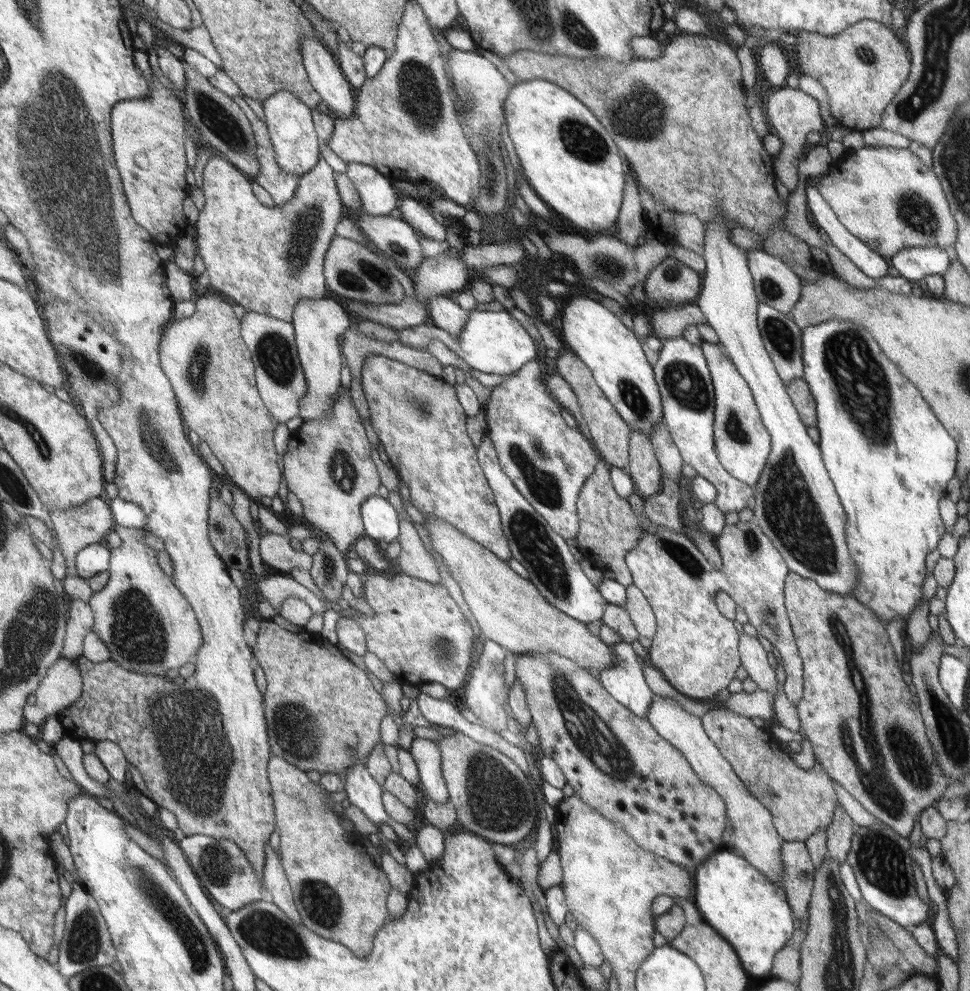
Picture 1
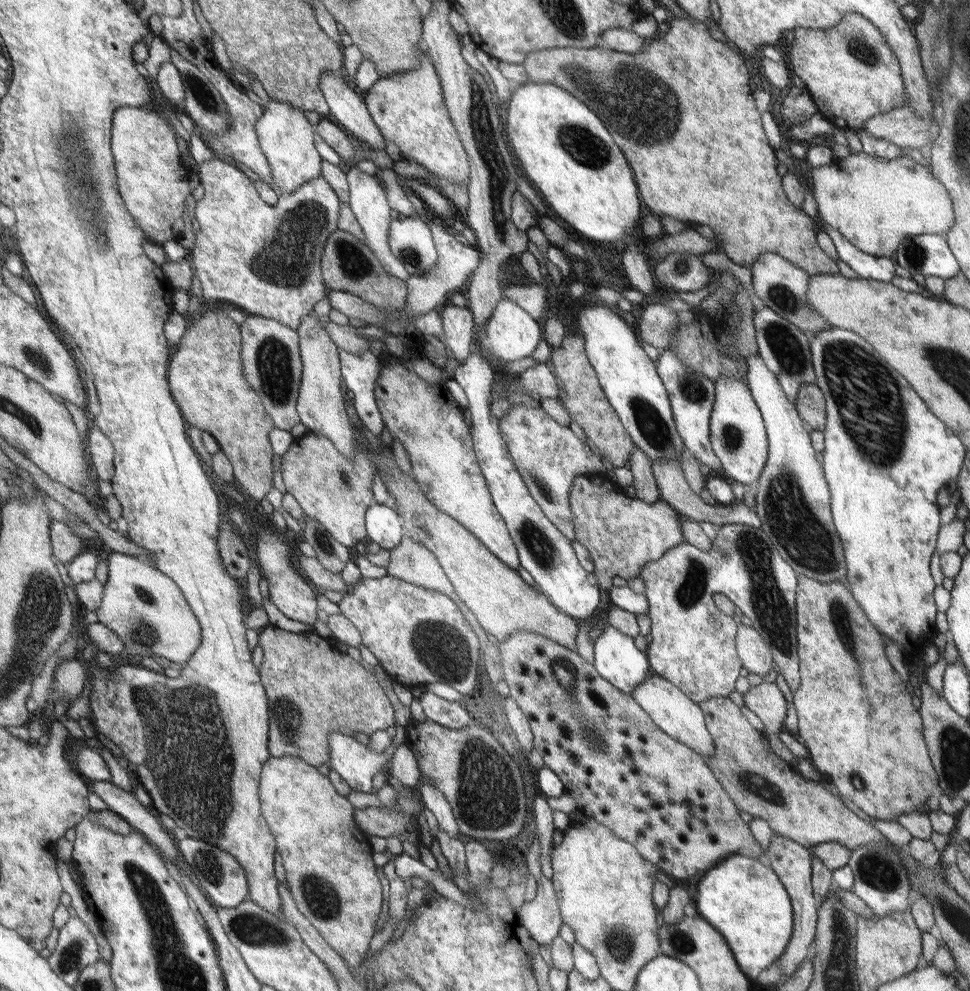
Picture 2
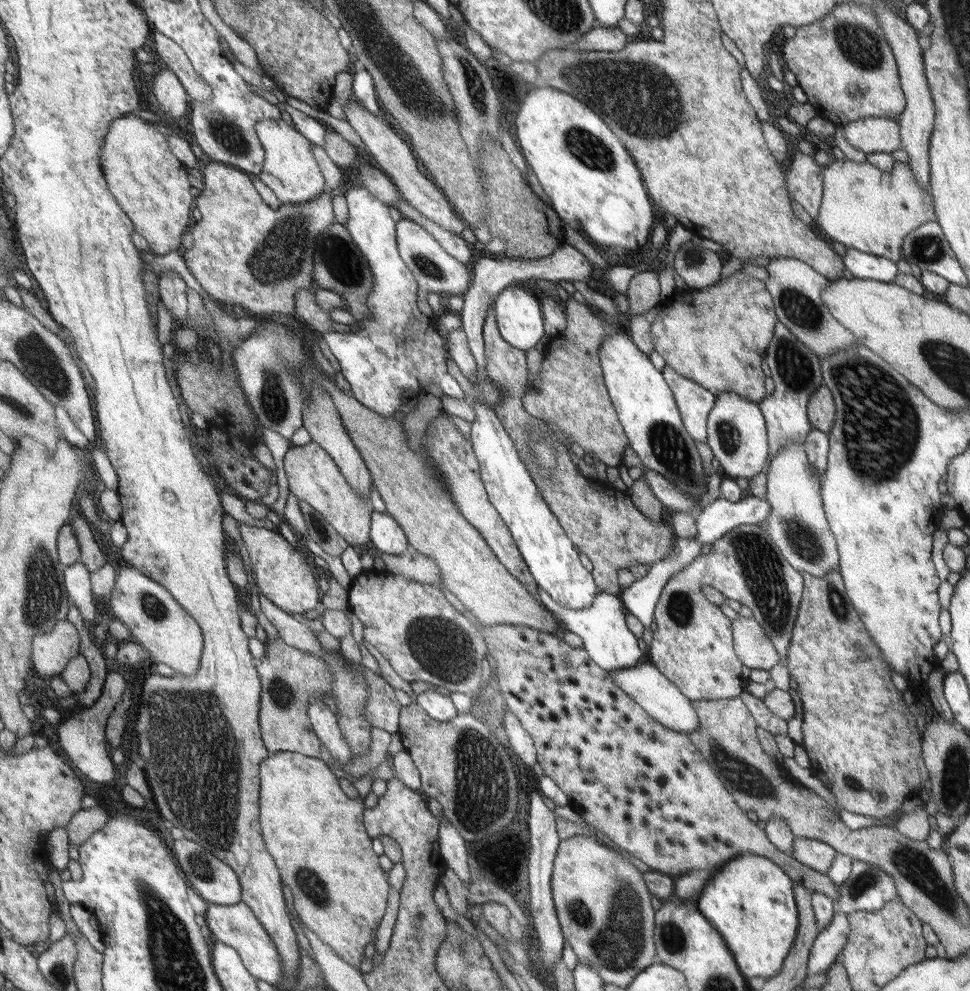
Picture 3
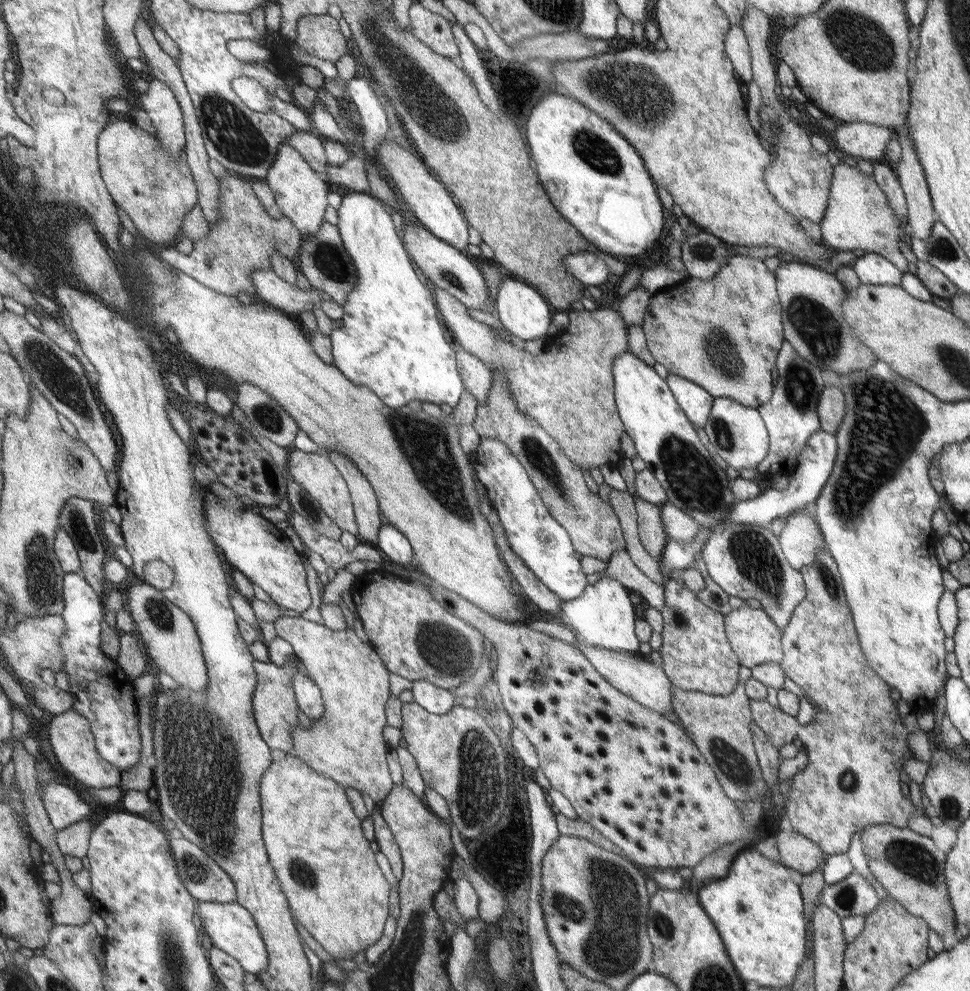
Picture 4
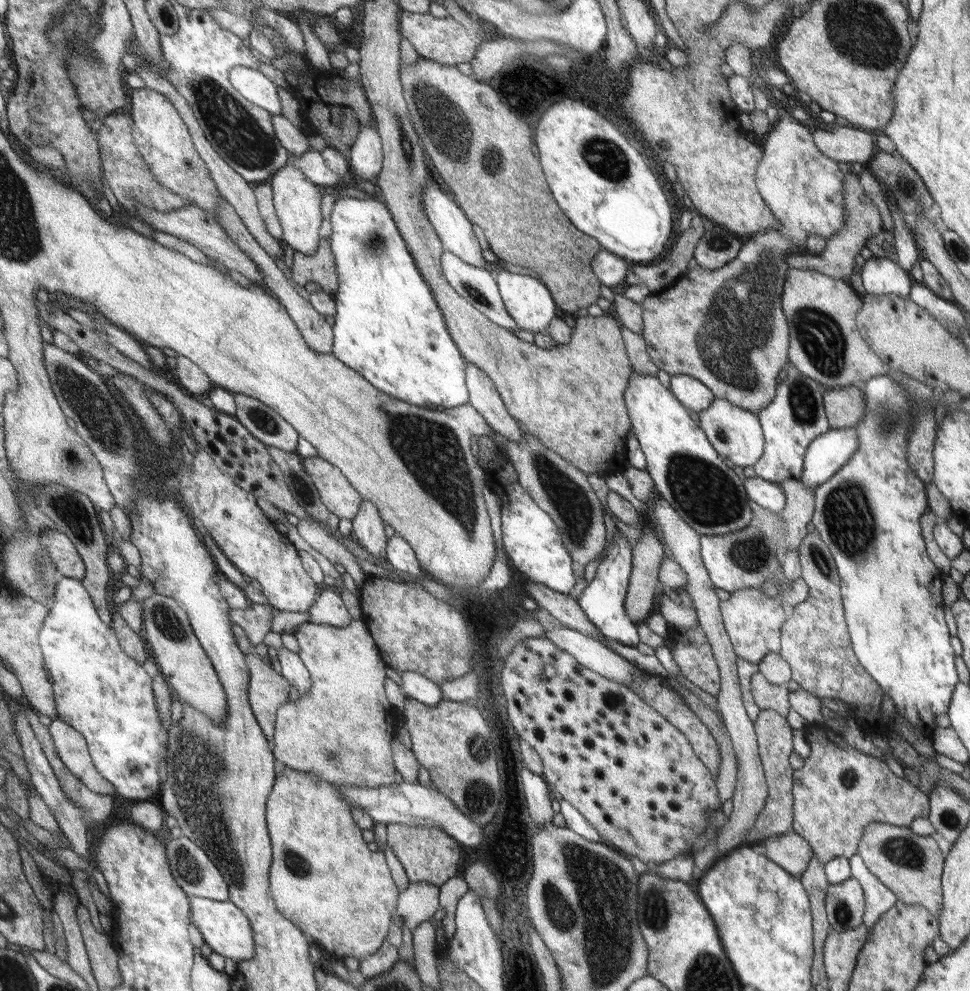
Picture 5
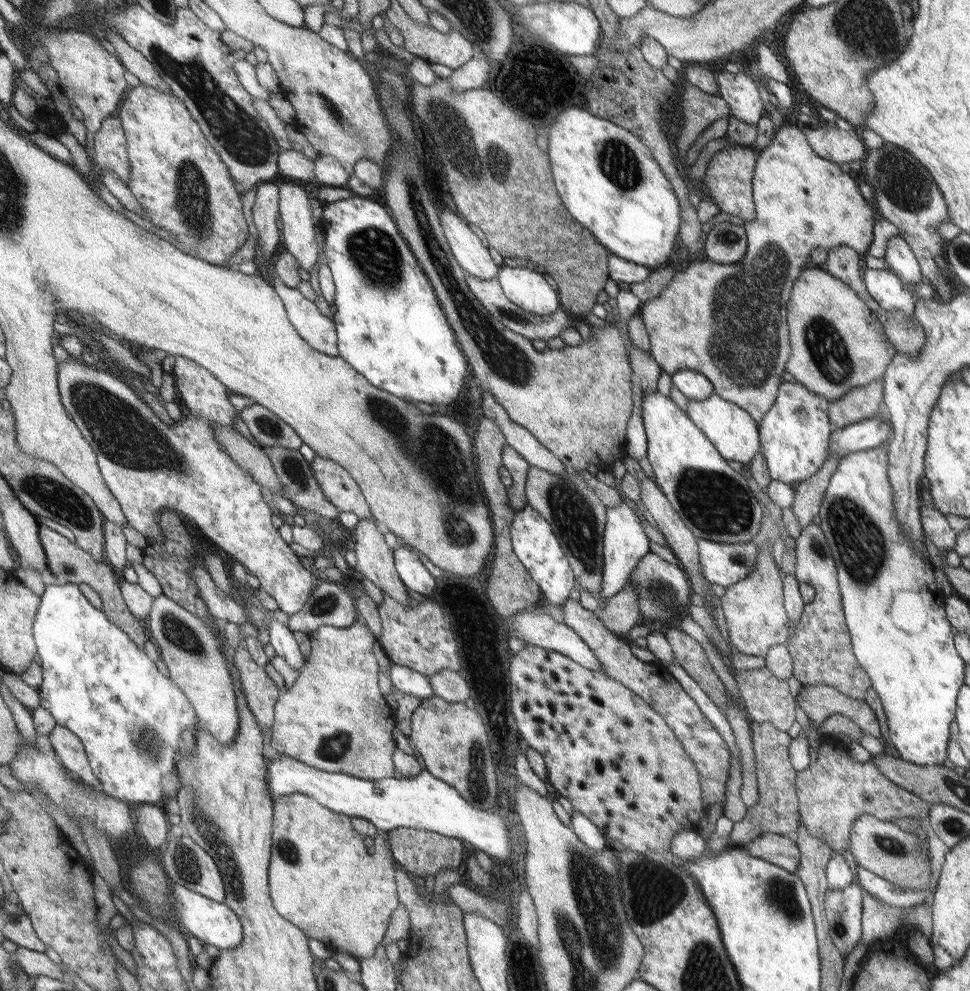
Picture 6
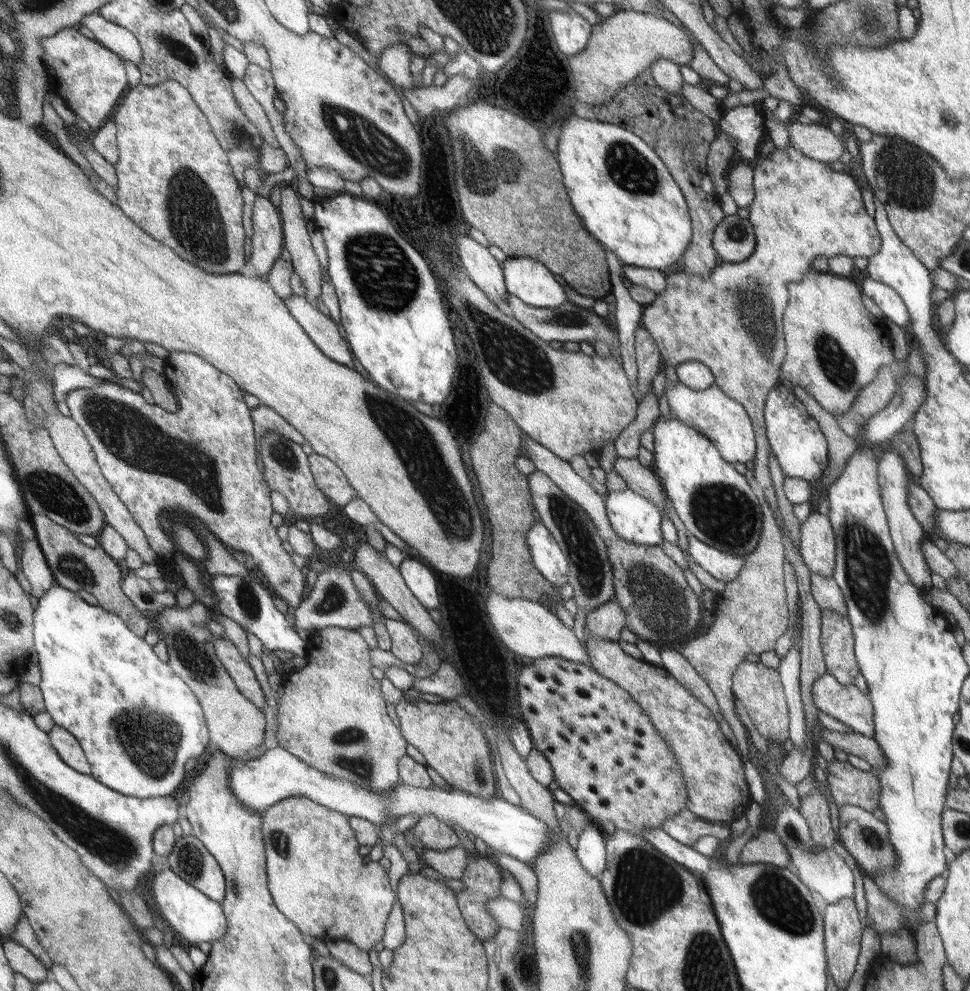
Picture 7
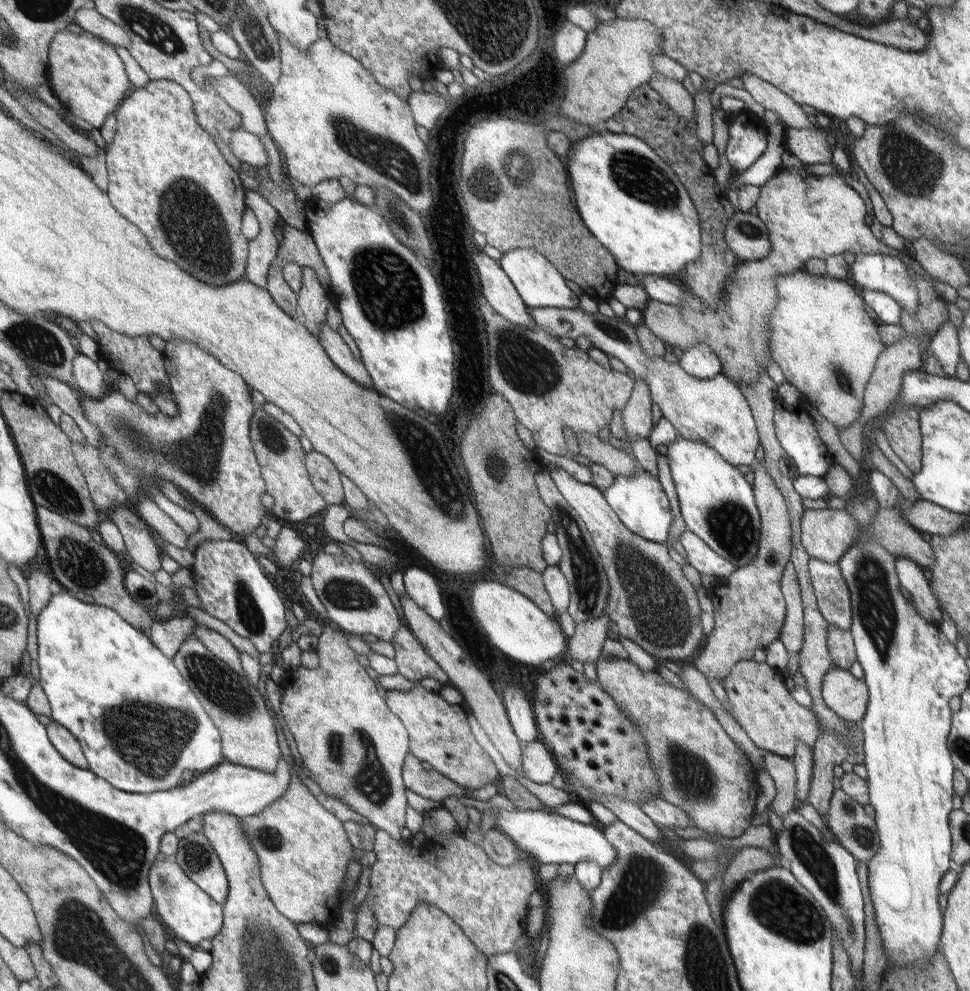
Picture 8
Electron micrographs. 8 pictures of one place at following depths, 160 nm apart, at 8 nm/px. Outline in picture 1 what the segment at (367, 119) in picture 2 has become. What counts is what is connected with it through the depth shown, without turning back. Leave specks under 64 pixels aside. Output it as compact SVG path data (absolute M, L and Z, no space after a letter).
M301 37L298 40L301 48L302 64L310 85L313 86L323 102L327 104L330 114L337 118L349 118L354 113L351 100L350 82L339 72L333 56L315 40Z

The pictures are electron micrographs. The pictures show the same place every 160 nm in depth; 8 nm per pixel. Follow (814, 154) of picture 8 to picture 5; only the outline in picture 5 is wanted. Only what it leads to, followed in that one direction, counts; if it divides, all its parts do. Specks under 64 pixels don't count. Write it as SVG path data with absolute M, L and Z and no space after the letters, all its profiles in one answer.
M841 126L831 132L817 130L815 144L819 144L819 152L823 152L823 156L831 156L831 160L847 164L859 162L866 165L877 150L871 135L853 126Z

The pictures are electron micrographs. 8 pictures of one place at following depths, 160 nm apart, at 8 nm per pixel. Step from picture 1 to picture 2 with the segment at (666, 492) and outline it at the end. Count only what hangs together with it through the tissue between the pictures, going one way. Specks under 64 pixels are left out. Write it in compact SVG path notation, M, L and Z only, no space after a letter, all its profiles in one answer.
M576 476L569 499L572 523L575 524L574 540L587 549L594 565L592 575L599 586L606 590L611 588L611 578L621 577L628 581L637 577L639 570L647 564L647 561L657 560L667 550L685 539L681 529L681 518L675 508L660 498L652 503L637 498L631 500L613 479L595 478L593 482L593 478Z

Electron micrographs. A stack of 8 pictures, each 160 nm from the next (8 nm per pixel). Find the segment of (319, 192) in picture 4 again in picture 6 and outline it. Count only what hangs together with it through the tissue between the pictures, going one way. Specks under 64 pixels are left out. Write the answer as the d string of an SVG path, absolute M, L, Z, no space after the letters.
M291 182L279 183L279 220L282 220L283 251L291 253L298 260L300 268L311 273L311 266L317 260L317 242L313 232L313 220L311 220L311 208L309 208L309 196L305 190Z

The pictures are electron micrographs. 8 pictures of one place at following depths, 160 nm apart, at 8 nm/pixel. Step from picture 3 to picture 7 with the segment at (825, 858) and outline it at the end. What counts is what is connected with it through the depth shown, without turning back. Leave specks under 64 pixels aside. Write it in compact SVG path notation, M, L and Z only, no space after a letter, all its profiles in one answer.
M759 829L755 838L750 839L740 851L738 864L769 863L781 868L785 867L789 860L789 853L777 838L777 834L769 830Z

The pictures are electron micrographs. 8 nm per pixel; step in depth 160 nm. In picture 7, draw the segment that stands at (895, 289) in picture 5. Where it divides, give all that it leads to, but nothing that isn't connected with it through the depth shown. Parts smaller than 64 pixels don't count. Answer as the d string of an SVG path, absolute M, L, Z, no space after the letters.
M865 277L861 282L861 290L871 302L881 309L884 318L900 328L906 328L910 316L907 314L906 304L903 304L897 290L881 284L881 281L876 281L871 277Z

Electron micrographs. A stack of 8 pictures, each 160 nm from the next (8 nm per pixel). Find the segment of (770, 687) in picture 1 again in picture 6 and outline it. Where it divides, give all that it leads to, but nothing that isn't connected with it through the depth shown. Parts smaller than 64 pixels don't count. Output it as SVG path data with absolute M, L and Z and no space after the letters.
M761 544L753 573L727 587L720 598L731 644L749 656L764 657L770 647L785 644L789 635L788 614L782 600L782 576L775 567L770 551L768 544Z

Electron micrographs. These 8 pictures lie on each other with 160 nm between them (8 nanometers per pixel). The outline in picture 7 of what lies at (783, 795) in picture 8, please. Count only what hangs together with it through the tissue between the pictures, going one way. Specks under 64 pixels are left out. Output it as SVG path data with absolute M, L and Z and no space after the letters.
M788 143L783 149L775 149L765 160L756 161L754 168L754 202L748 207L748 220L754 229L754 250L749 258L737 263L721 263L713 267L708 275L689 275L684 272L666 272L664 275L665 288L656 294L651 304L644 306L641 316L641 327L654 340L657 351L661 356L663 366L677 367L683 362L697 361L707 366L714 375L714 386L720 388L731 400L739 404L749 414L751 425L754 426L755 441L758 448L753 461L753 478L763 491L766 505L774 513L779 532L782 533L783 548L785 548L785 563L793 568L798 590L798 612L800 618L800 675L798 678L801 706L804 716L804 749L800 752L793 747L779 767L779 774L792 786L801 782L811 772L811 756L813 756L813 730L819 724L817 707L813 704L811 687L813 682L826 673L820 649L820 608L810 593L810 571L805 566L802 556L794 547L781 518L776 494L768 471L770 445L766 440L764 410L766 398L779 378L779 366L785 357L783 344L782 317L789 303L787 285L800 281L806 272L811 270L816 256L830 259L834 256L869 258L879 248L879 234L875 230L873 218L869 218L863 210L861 194L855 180L841 171L831 170L827 163L811 159L803 155L794 144Z

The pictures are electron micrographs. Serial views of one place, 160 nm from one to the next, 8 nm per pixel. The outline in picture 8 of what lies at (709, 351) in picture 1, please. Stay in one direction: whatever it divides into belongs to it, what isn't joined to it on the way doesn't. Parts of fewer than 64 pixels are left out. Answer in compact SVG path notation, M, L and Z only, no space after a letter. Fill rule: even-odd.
M578 307L569 308L528 308L531 321L555 338L566 337L571 340L579 336L587 337L592 348L601 350L606 356L621 361L630 373L643 379L650 390L651 400L660 408L665 420L685 440L701 441L718 452L723 460L732 465L751 466L757 448L757 432L753 413L746 403L739 387L731 384L725 376L719 374L707 380L696 380L689 376L682 366L663 361L663 356L649 359L638 345L636 326L624 322L622 318L606 318L593 312L585 314ZM709 426L713 432L709 432Z

